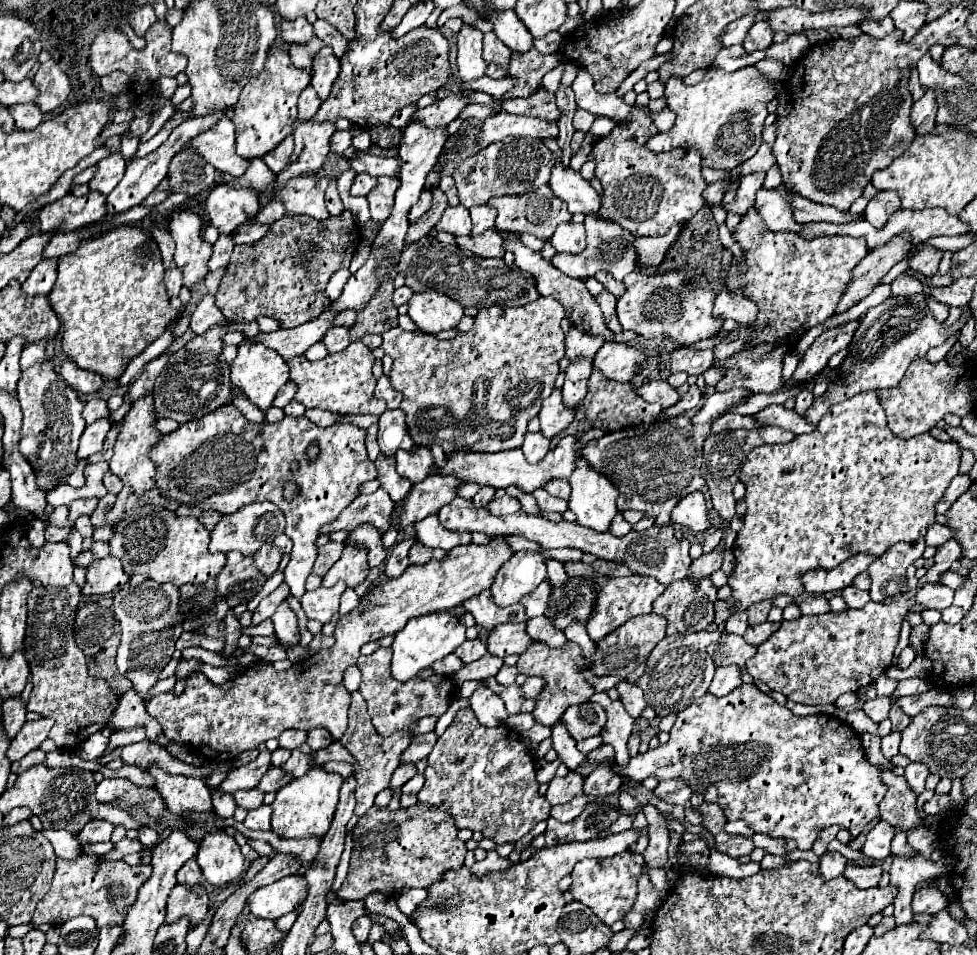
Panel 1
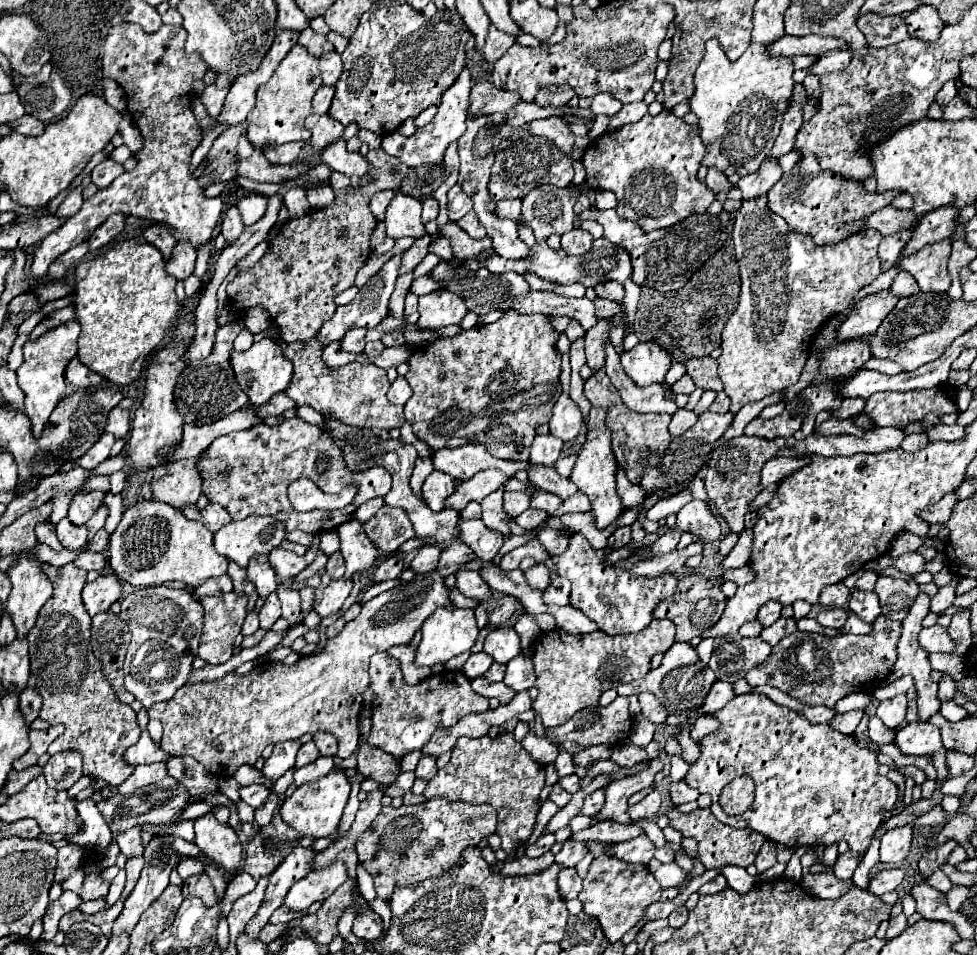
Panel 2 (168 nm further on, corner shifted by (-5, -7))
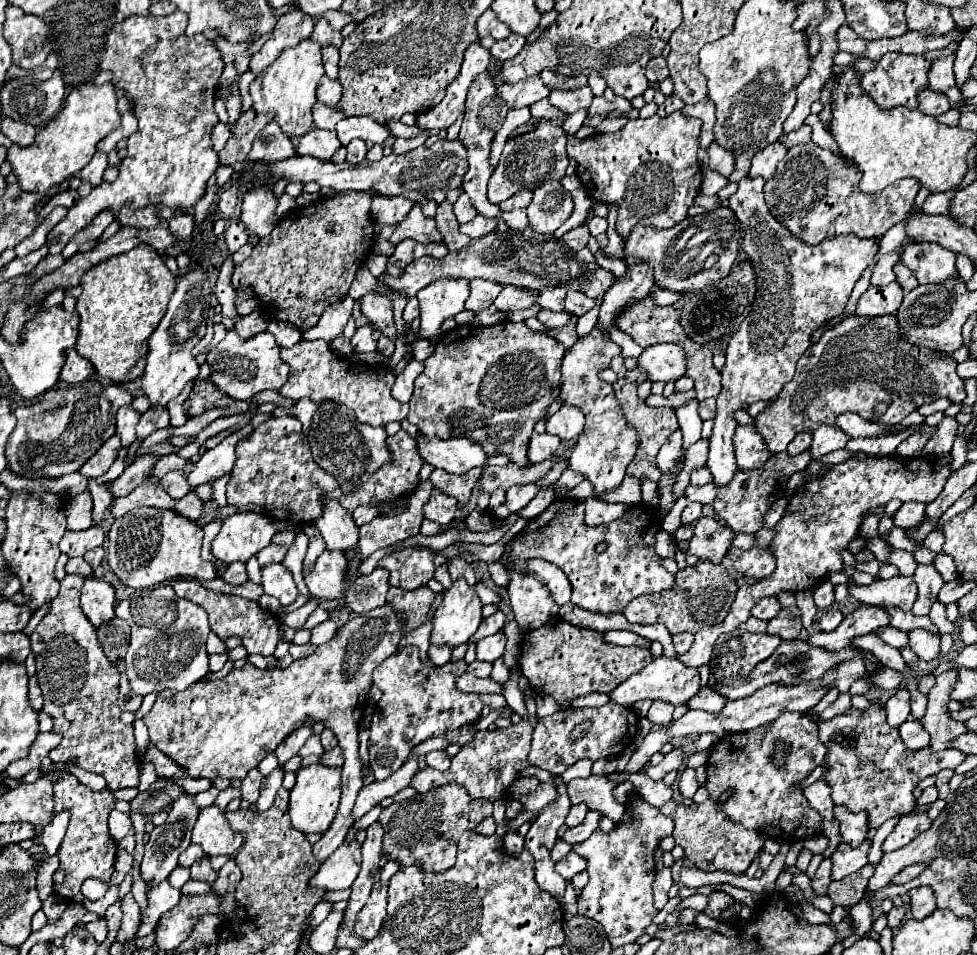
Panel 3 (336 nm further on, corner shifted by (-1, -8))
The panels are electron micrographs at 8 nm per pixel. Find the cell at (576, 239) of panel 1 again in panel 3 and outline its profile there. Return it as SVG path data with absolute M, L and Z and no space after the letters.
M575 227L575 229L571 229L571 231L567 231L565 235L563 235L563 241L571 247L571 249L575 249L575 251L579 251L579 249L583 249L587 243L589 243L589 229L587 227Z

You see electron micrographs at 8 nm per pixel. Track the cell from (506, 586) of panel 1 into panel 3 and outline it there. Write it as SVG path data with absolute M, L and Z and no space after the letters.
M495 611L491 617L487 617L487 619L481 621L481 625L475 631L475 635L471 637L471 641L479 641L479 639L483 639L487 635L493 635L493 633L501 631L503 627L505 627L505 615L501 611Z

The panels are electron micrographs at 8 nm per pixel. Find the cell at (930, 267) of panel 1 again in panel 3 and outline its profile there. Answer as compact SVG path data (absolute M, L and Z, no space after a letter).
M909 243L901 261L911 269L921 285L945 283L957 275L955 253L937 243Z

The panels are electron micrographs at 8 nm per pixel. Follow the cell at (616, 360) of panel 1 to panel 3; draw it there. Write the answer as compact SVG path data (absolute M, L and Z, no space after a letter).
M673 343L651 345L637 357L637 371L645 373L645 379L651 383L675 381L685 375L685 353Z

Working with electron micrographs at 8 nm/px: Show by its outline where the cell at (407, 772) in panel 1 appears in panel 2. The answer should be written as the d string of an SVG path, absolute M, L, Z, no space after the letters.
M423 754L419 764L417 764L417 770L415 770L415 776L423 778L423 780L431 780L435 774L437 774L437 758L435 756L429 756L429 754Z

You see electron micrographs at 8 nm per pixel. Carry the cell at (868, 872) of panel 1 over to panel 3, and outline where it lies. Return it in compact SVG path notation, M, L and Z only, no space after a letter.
M909 865L909 867L905 867L903 871L899 871L899 875L895 875L895 879L891 881L893 885L901 885L901 883L907 883L907 881L911 881L911 879L915 879L921 871L925 869L925 865Z

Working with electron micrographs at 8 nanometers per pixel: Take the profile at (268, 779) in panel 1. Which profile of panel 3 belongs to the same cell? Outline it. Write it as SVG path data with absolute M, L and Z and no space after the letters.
M333 747L331 751L325 751L321 755L319 763L321 765L337 765L337 767L341 767L343 765L343 753L341 753L341 749L339 747Z

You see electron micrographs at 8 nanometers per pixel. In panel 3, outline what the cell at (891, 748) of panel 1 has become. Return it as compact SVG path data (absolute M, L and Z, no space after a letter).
M905 721L899 727L899 733L901 733L901 739L903 739L905 747L911 747L911 749L927 747L929 739L931 739L919 721Z

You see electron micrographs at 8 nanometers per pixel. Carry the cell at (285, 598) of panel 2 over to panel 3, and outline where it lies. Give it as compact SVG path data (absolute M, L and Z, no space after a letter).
M271 563L271 565L263 567L261 575L263 575L263 591L267 595L277 597L283 607L295 603L297 587L295 587L295 581L293 581L291 573L287 571L287 567L283 567L281 563Z

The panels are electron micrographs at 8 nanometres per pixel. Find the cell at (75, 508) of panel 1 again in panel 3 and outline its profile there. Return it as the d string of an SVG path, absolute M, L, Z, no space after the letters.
M89 491L69 497L67 505L65 505L65 515L67 515L67 527L71 531L89 529L91 527L91 495L89 495Z

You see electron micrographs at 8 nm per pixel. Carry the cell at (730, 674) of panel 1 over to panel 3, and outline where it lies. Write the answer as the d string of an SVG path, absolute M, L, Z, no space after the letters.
M703 687L687 705L689 709L701 709L701 711L707 711L707 713L719 713L727 703L727 697L723 695L717 695L715 689L711 687Z

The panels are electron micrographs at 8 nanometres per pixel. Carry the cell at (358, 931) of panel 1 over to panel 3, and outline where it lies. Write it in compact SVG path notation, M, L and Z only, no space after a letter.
M377 875L371 897L357 915L355 935L361 939L373 939L379 933L381 923L385 919L385 907L387 907L387 887L379 885L379 875Z

